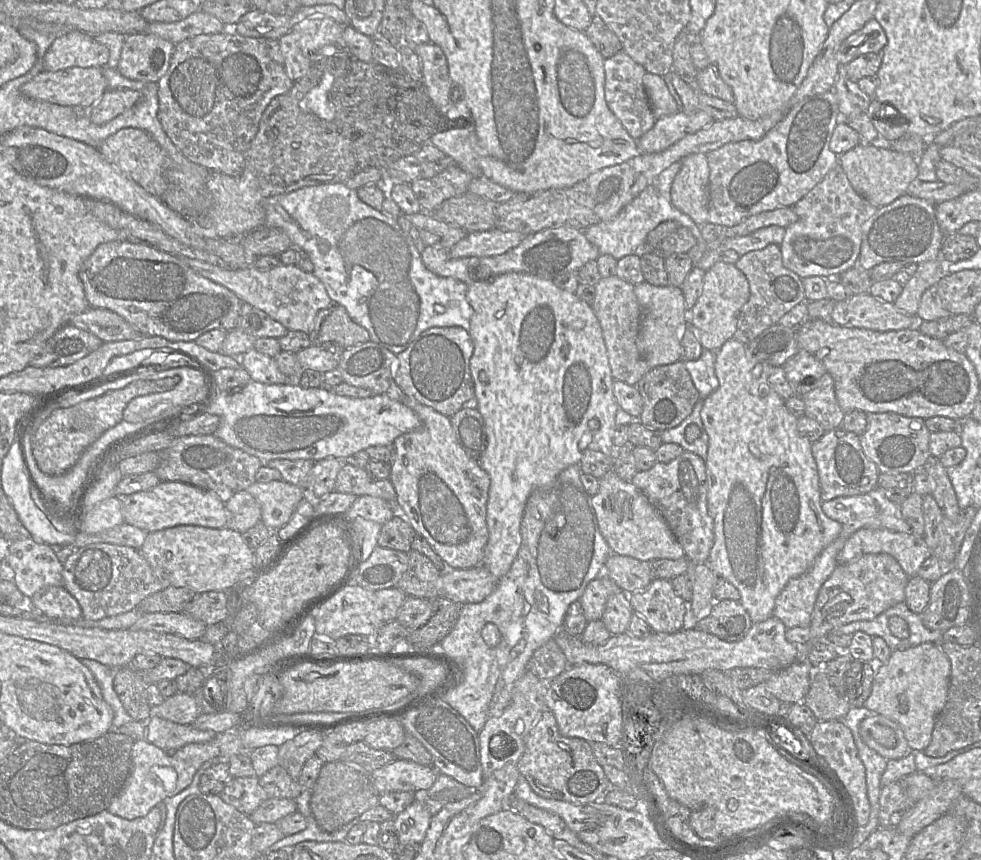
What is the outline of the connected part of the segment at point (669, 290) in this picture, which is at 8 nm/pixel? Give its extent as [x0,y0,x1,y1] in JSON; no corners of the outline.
[634,280,689,369]

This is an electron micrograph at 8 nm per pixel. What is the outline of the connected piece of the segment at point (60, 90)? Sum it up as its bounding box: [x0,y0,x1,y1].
[20,67,108,109]

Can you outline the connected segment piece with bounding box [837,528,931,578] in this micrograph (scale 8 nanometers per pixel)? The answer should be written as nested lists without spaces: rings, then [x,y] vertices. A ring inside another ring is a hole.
[[[861,528],[846,540],[837,554],[837,565],[875,553],[893,556],[909,578],[917,575],[922,563],[931,555],[924,539],[915,537],[911,532]]]

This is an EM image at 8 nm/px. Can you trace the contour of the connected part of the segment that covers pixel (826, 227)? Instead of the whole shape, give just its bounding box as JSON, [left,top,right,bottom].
[780,164,878,279]

